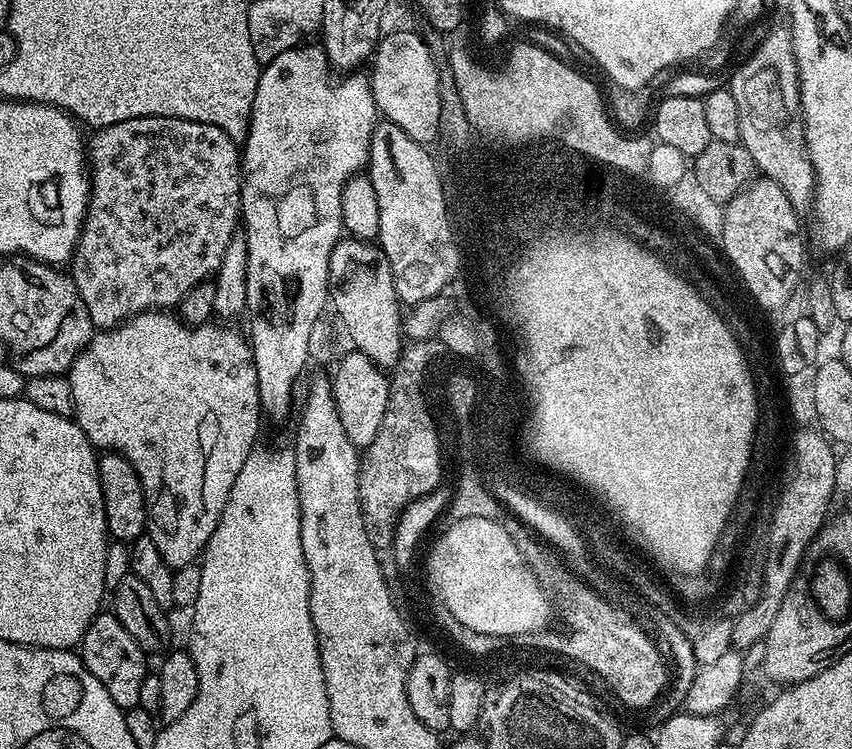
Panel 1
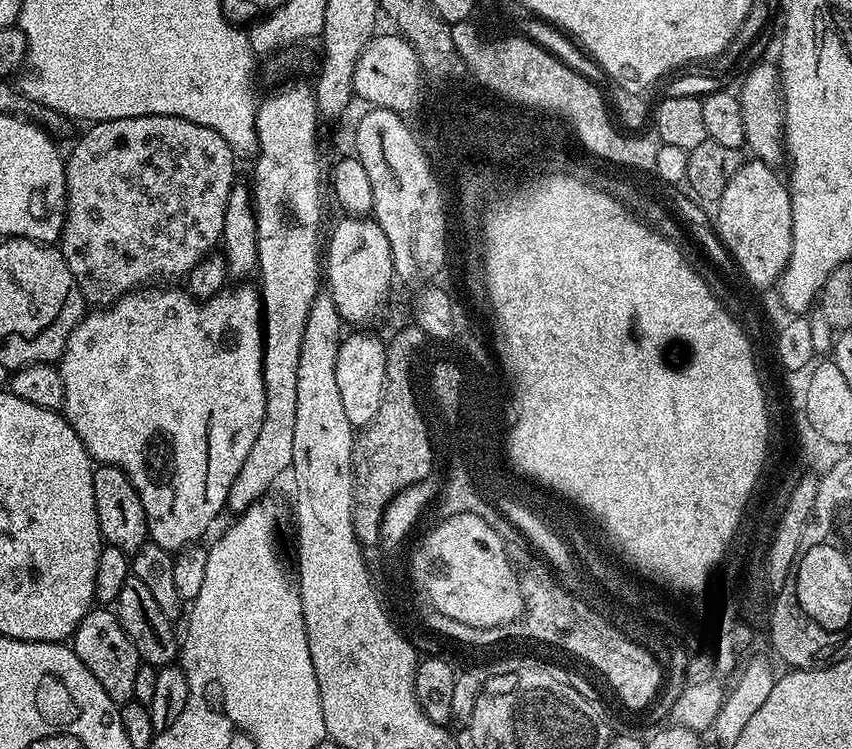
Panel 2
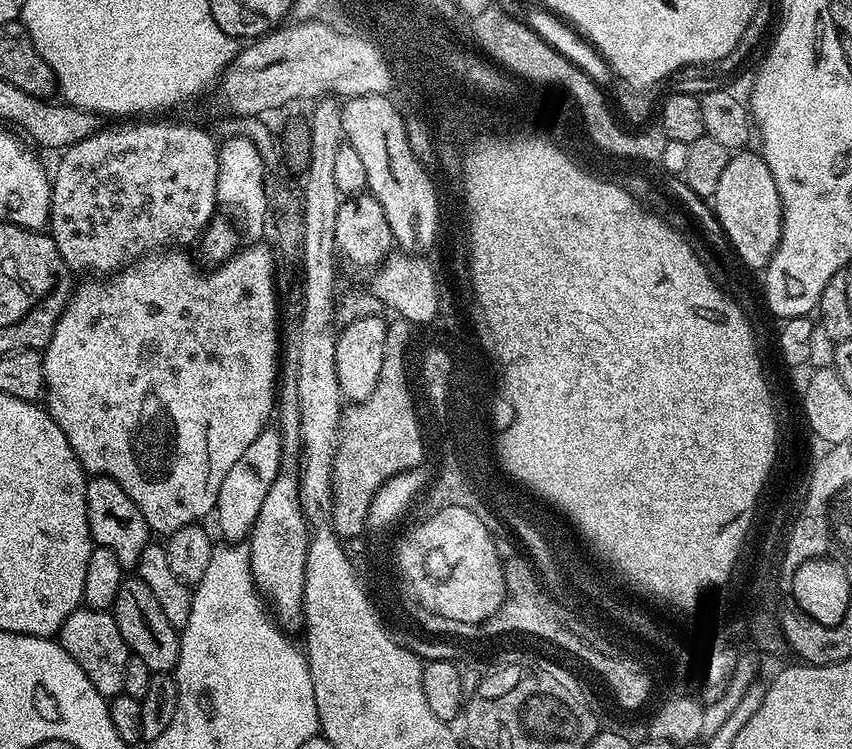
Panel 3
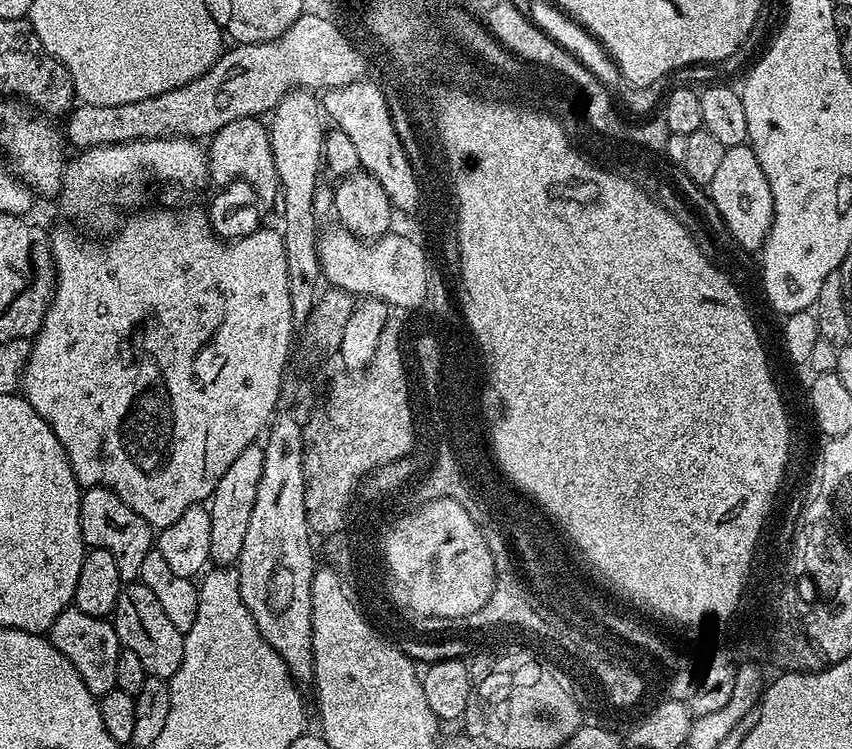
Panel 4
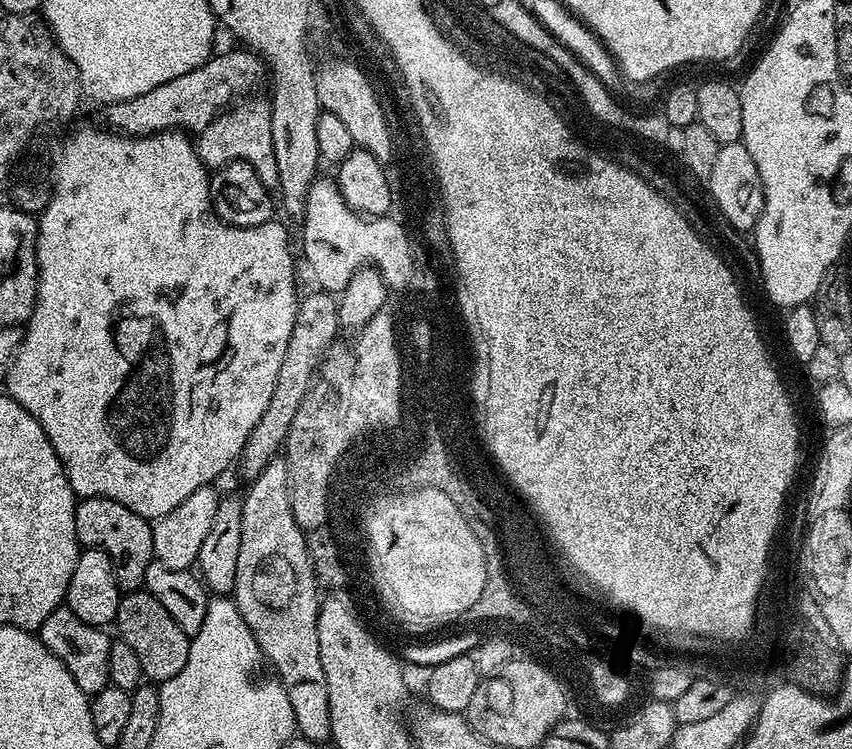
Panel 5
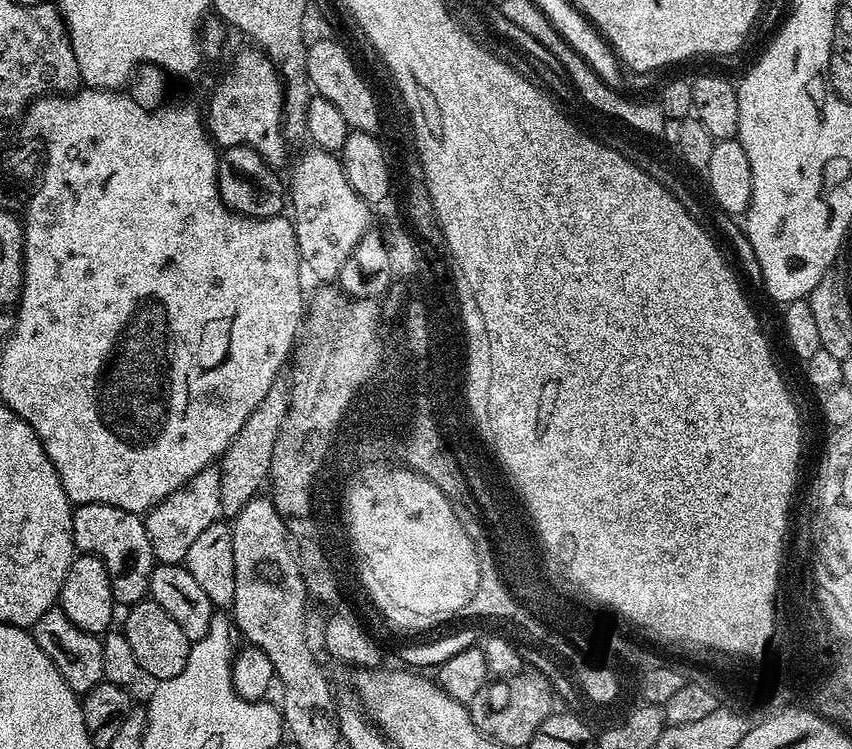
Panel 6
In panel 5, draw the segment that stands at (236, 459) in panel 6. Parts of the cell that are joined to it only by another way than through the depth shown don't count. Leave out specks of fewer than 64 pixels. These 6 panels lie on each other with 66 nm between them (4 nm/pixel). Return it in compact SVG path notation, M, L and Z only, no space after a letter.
M315 290L309 296L301 295L296 306L294 330L290 330L290 342L286 346L286 358L282 358L282 367L278 370L278 382L274 382L274 398L266 406L266 414L258 418L258 426L250 430L246 444L240 451L238 469L248 482L254 481L262 474L270 461L278 456L288 439L288 431L294 422L294 414L312 390L314 377L328 356L336 332L341 331L340 305L331 292Z

